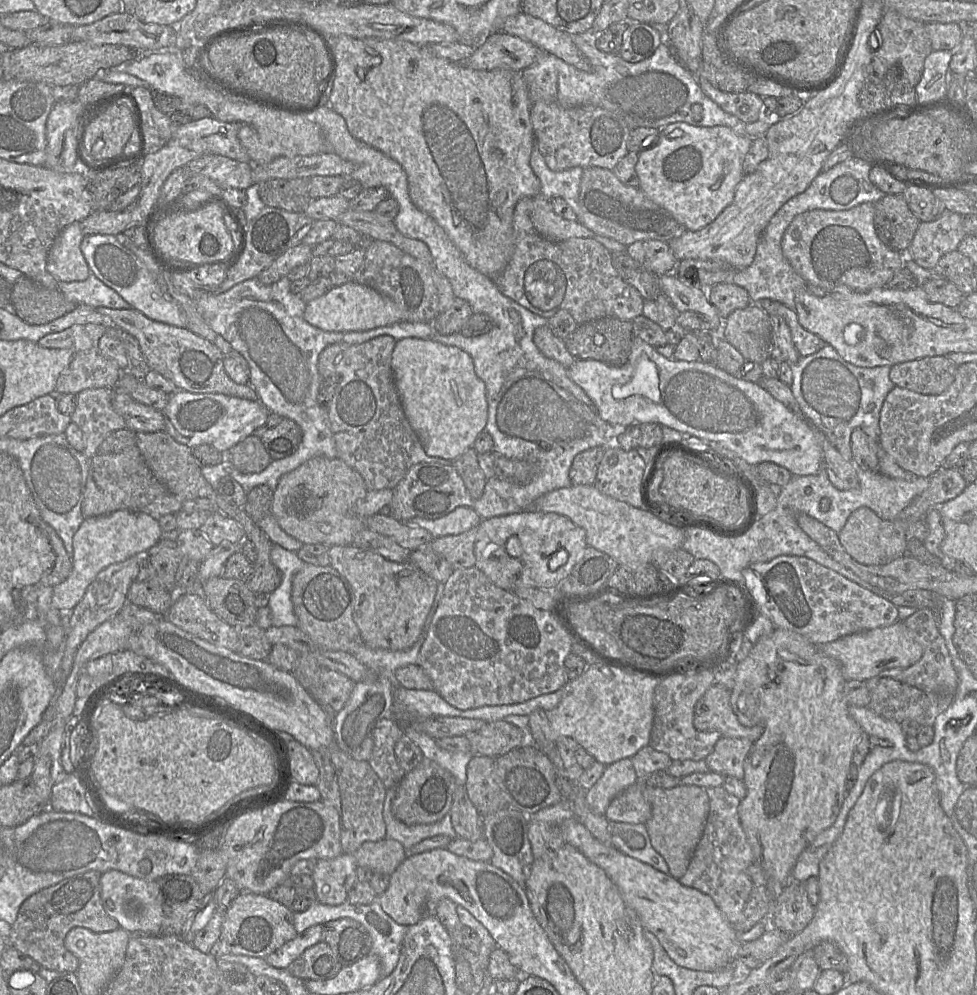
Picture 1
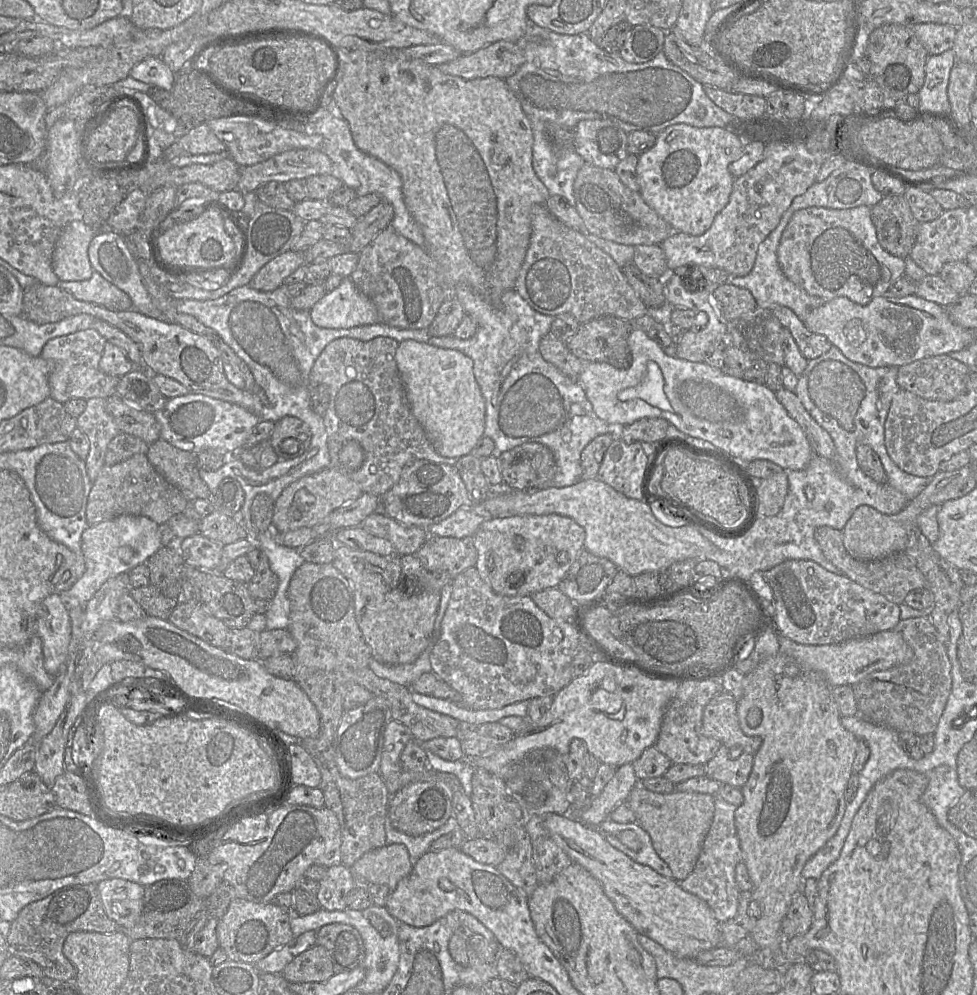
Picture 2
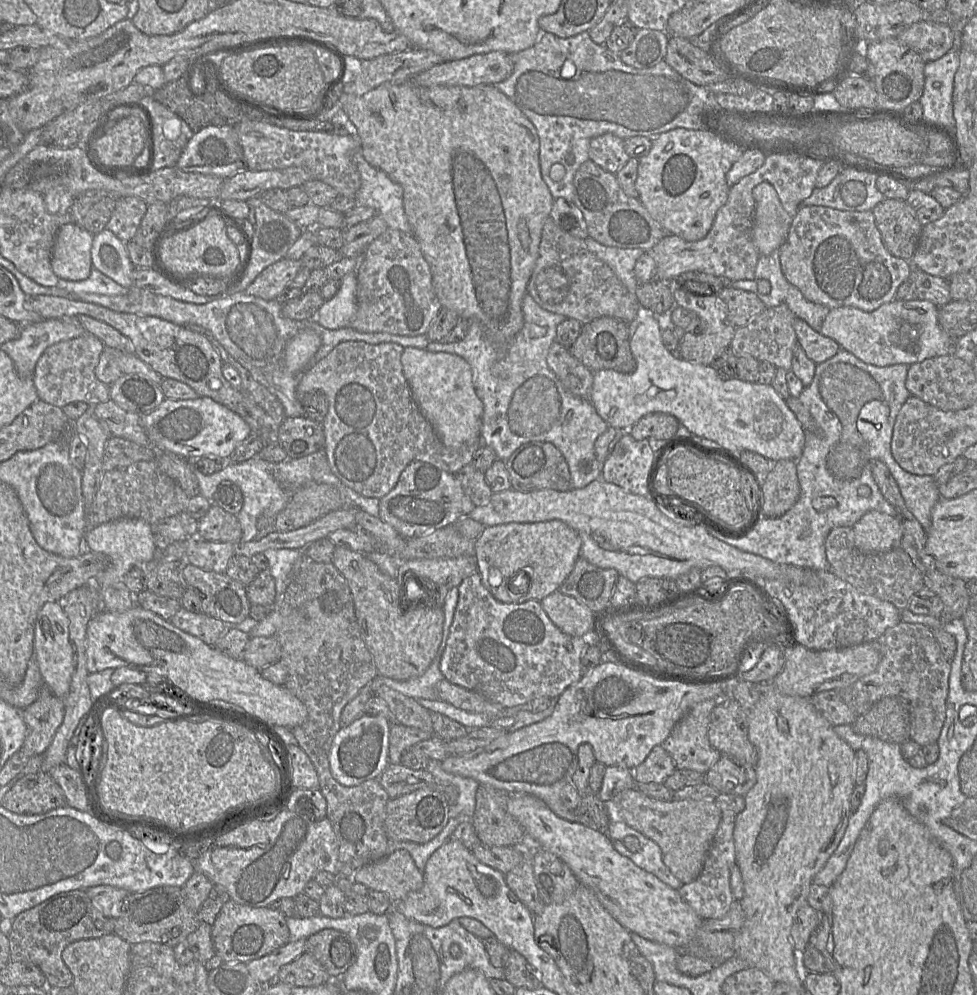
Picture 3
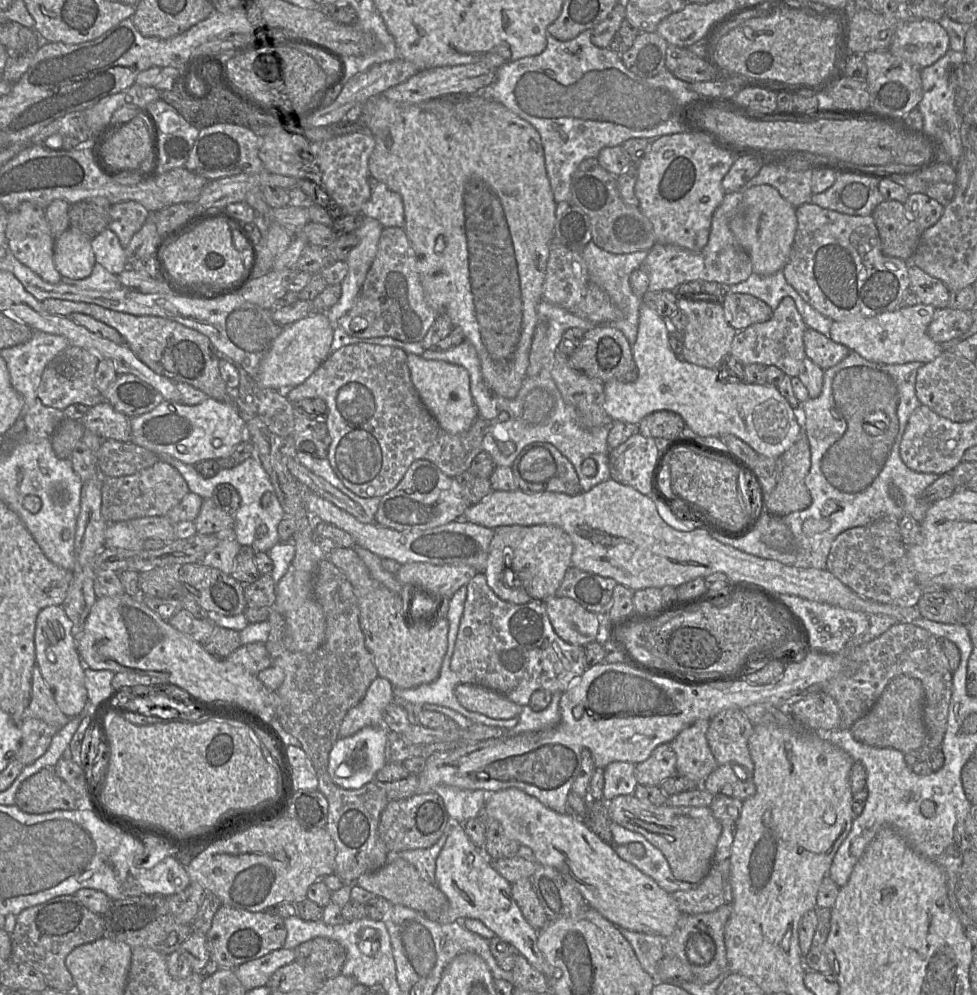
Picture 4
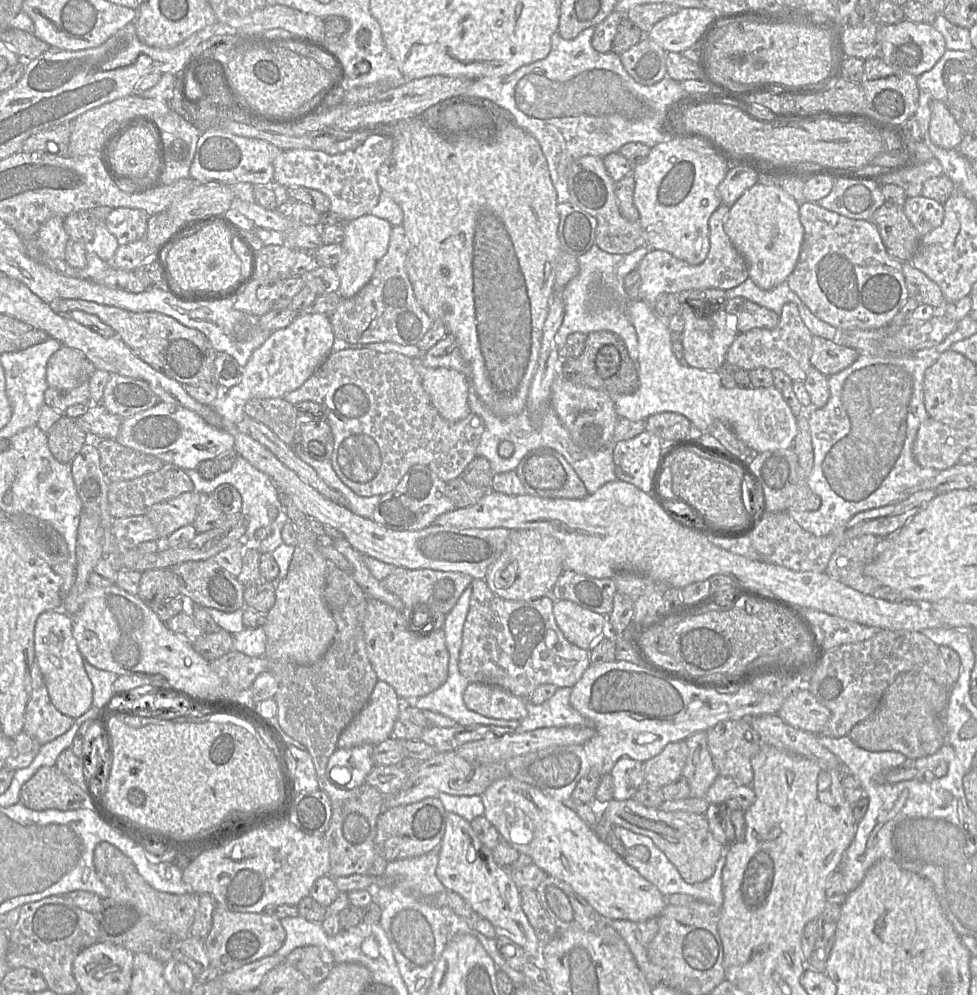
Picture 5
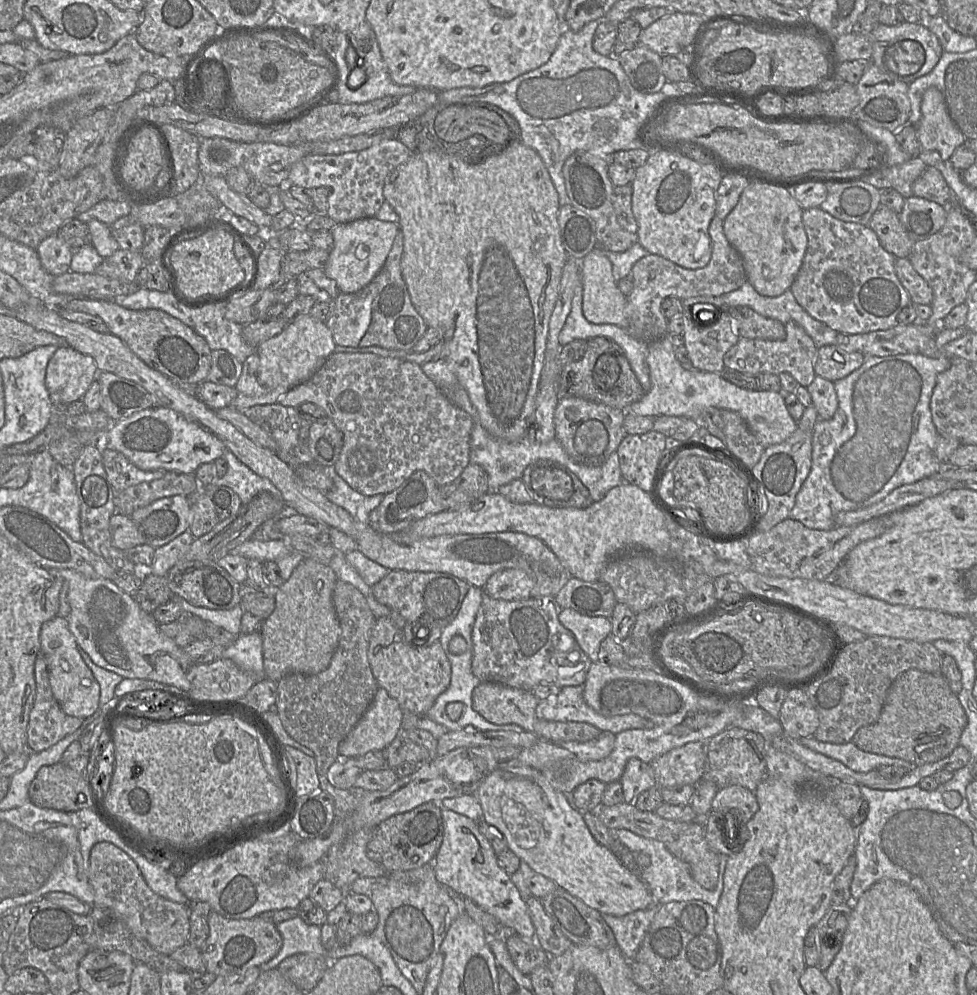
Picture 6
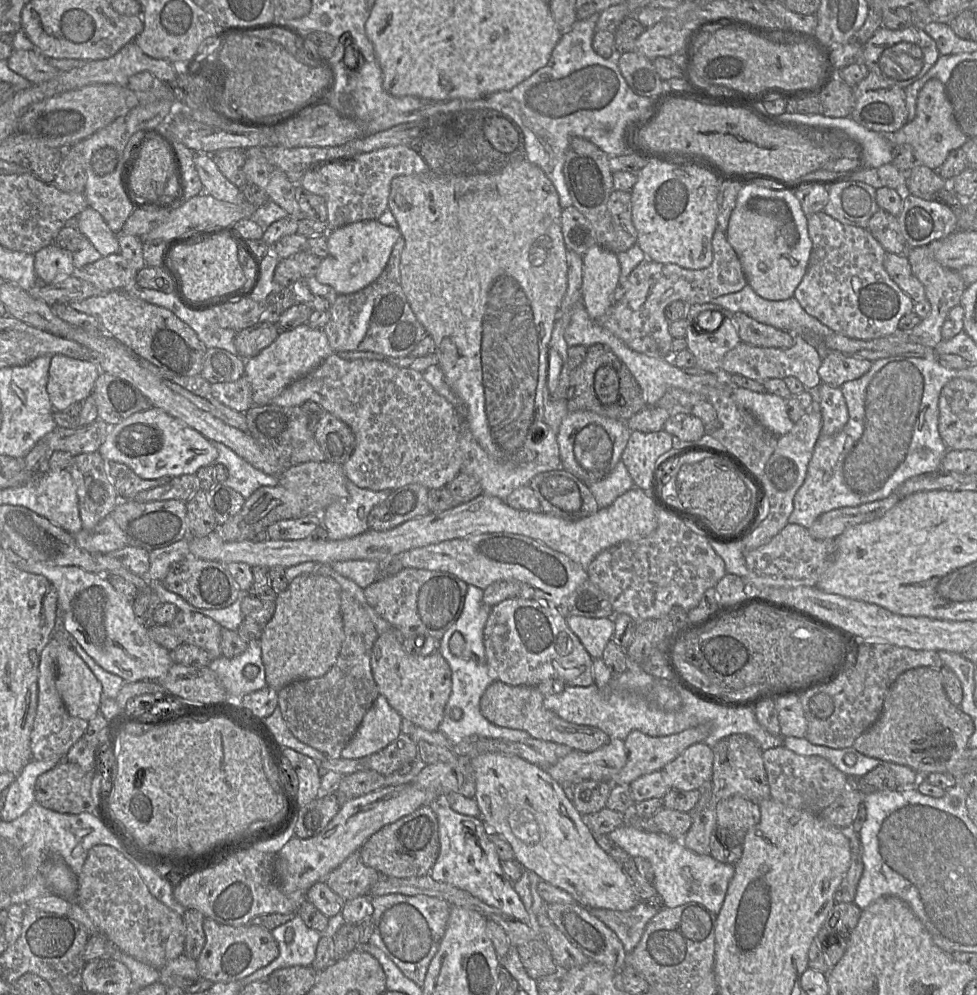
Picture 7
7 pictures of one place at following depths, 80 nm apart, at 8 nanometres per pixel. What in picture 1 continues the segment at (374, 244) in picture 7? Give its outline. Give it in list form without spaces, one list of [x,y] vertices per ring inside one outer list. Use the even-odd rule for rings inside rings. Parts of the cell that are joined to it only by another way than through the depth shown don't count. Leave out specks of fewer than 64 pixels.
[[[349,282],[332,287],[324,295],[306,303],[304,319],[326,332],[361,332],[404,321],[399,306],[390,298],[364,285]]]

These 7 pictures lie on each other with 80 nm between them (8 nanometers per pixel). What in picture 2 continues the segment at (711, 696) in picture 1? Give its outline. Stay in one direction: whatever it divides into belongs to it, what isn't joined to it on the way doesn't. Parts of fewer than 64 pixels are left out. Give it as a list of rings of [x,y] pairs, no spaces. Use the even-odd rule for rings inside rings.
[[[726,691],[714,696],[705,707],[702,733],[718,740],[729,749],[740,747],[743,752],[753,756],[762,743],[760,737],[747,736],[743,732],[737,715],[737,700]]]

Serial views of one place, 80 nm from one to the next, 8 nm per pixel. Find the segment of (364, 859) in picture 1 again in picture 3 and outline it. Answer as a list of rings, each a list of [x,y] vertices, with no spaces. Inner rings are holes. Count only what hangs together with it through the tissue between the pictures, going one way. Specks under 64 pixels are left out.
[[[404,849],[395,850],[381,860],[361,867],[354,873],[353,881],[386,893],[393,903],[421,889],[424,884],[423,873]]]

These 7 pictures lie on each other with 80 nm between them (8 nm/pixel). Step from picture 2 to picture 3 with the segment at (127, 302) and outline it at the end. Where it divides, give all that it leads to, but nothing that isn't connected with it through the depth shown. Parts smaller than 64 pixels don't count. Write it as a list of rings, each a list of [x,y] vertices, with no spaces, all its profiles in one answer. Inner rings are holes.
[[[92,267],[90,276],[87,279],[81,281],[59,279],[57,287],[73,294],[93,293],[119,296],[126,295],[129,292],[128,288],[119,285],[94,267]]]

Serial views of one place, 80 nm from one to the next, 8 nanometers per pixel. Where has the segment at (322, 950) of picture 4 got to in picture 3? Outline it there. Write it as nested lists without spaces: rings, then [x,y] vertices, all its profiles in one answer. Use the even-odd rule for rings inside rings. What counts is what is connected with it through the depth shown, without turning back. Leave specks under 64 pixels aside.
[[[330,928],[308,937],[305,952],[311,954],[332,979],[340,979],[356,960],[356,947],[351,938]]]

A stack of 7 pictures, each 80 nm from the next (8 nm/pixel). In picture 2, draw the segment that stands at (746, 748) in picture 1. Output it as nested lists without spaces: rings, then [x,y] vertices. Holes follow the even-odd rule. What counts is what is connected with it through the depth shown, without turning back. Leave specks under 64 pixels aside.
[[[721,745],[716,755],[706,763],[706,776],[719,782],[720,784],[728,784],[733,787],[742,789],[747,782],[753,767],[753,755],[743,752],[740,747],[728,747]]]

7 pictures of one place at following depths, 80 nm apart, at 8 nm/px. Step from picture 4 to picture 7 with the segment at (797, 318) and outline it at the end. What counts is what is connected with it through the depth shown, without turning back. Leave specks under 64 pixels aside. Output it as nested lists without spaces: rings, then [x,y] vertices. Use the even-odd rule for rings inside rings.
[[[792,335],[792,337],[794,344],[787,349],[757,347],[741,341],[725,354],[721,371],[723,374],[739,374],[759,382],[771,378],[784,379],[791,376],[797,378],[806,389],[816,389],[822,382],[818,370],[823,359],[801,335]]]

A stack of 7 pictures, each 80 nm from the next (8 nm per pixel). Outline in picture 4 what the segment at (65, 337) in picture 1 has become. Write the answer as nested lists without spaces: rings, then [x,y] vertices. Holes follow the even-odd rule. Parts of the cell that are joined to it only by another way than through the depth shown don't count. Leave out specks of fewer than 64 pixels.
[[[69,345],[44,369],[37,389],[37,397],[48,407],[64,410],[73,404],[83,404],[91,408],[102,401],[104,395],[95,384],[95,373],[100,358],[83,348]]]

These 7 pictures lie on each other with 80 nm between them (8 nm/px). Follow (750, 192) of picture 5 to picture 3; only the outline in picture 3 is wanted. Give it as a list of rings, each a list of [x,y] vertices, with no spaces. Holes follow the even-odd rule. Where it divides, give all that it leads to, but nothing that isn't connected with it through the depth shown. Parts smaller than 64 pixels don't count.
[[[770,183],[758,184],[752,195],[755,200],[752,241],[759,255],[769,255],[786,240],[793,217],[784,210]]]

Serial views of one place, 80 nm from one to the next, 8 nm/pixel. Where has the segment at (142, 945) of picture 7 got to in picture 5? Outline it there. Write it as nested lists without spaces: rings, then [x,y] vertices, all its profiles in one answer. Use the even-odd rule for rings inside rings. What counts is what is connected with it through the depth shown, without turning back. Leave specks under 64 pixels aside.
[[[101,842],[95,847],[93,861],[97,876],[109,890],[109,898],[134,906],[158,929],[173,934],[180,941],[190,936],[200,894],[189,892],[176,895],[155,890],[138,873],[132,860],[108,842]]]

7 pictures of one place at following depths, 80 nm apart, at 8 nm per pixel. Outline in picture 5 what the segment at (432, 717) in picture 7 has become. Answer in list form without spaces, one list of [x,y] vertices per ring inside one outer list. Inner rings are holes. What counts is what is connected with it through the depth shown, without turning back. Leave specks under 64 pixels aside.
[[[367,598],[368,604],[364,620],[364,635],[369,661],[378,680],[391,685],[404,703],[410,698],[425,696],[441,687],[448,678],[449,652],[445,642],[444,629],[420,634],[412,631],[404,615],[392,606],[374,598]]]

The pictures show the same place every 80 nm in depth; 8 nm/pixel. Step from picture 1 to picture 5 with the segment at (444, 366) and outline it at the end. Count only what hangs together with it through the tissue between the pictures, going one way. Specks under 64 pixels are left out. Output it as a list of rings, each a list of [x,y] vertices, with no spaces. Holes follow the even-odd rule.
[[[421,359],[412,361],[424,390],[443,418],[455,422],[471,413],[468,404],[469,378],[465,374],[449,368],[426,367]]]

